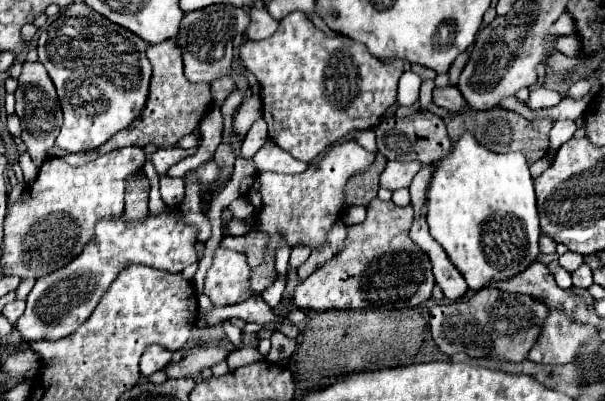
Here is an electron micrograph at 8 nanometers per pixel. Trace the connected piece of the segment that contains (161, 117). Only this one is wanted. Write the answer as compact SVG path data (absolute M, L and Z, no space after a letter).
M165 40L159 44L151 44L147 50L147 58L153 66L153 76L151 76L151 86L149 86L149 96L147 96L147 104L141 110L141 114L125 128L119 130L115 136L111 136L103 146L95 148L95 150L85 150L79 154L68 156L67 152L53 146L48 152L49 157L62 157L69 164L87 164L91 160L95 160L101 154L107 154L111 150L117 148L125 148L125 146L139 146L145 148L147 144L155 144L159 148L171 148L177 146L177 142L185 136L191 134L199 122L203 120L205 112L211 106L211 94L209 94L209 84L191 84L185 76L183 76L183 64L181 64L181 54L179 48L175 46L175 42Z

